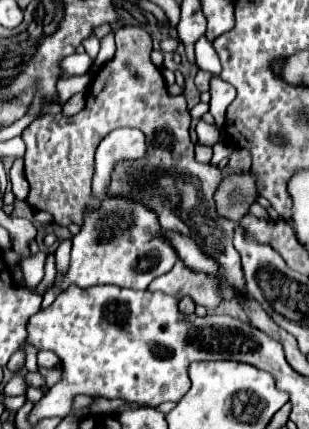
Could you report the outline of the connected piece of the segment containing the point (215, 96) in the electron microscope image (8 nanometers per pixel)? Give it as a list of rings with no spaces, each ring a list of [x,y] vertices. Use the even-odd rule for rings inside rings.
[[[217,78],[211,80],[211,114],[215,118],[215,124],[223,126],[223,116],[225,116],[225,110],[227,110],[227,104],[231,104],[231,100],[235,98],[235,88],[227,82],[221,82]]]

